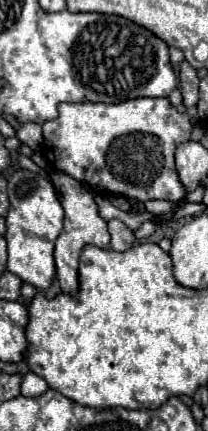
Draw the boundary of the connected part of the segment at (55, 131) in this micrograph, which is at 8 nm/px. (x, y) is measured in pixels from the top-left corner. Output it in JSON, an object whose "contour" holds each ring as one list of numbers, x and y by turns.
{"contour":[[166,97,132,99,118,105,60,103,60,115,42,125,46,159,62,173,88,183,98,193,116,193,146,203,150,199,180,201,186,189,174,167,174,151,190,139,192,123]]}

